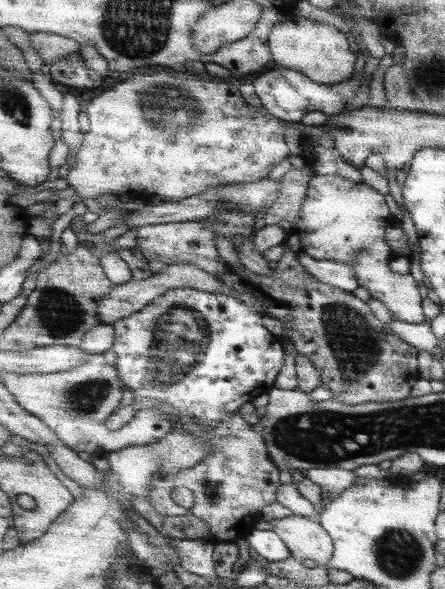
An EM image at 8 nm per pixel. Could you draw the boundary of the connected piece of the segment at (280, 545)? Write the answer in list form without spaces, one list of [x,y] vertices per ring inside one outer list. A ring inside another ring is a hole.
[[[248,529],[246,533],[250,547],[260,555],[260,559],[270,561],[270,563],[280,563],[292,557],[292,551],[288,543],[276,533],[276,531],[254,531]]]

